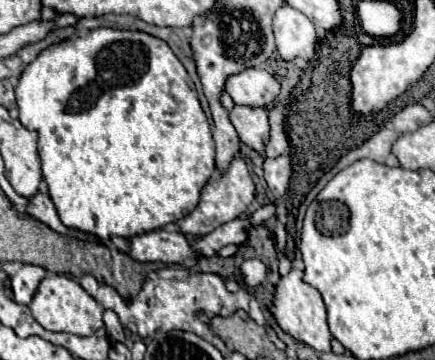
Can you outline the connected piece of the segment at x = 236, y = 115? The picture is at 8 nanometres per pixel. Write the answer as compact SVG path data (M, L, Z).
M235 105L235 109L229 113L229 117L237 129L239 139L247 147L255 149L259 155L265 155L265 145L267 145L269 133L271 133L267 111Z

